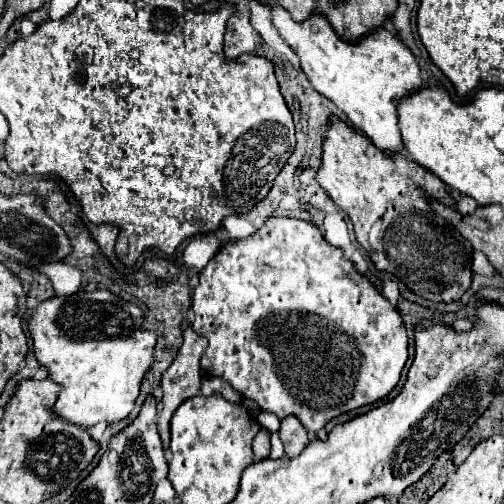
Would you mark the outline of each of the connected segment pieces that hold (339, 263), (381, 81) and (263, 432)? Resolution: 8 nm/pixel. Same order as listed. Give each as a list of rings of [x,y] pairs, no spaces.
[[[282,216],[270,218],[264,222],[260,230],[256,230],[248,238],[222,244],[218,254],[200,272],[200,284],[192,294],[190,310],[192,310],[192,328],[208,340],[208,348],[204,350],[200,360],[202,372],[208,376],[218,376],[228,380],[236,392],[240,392],[244,398],[254,400],[264,412],[272,412],[280,420],[284,420],[290,414],[298,416],[300,422],[306,426],[306,430],[312,430],[312,432],[318,432],[342,412],[350,412],[384,398],[398,384],[400,372],[408,358],[408,336],[406,336],[406,328],[404,328],[398,306],[390,304],[390,300],[366,276],[356,272],[354,264],[344,256],[342,248],[328,244],[320,228],[306,220],[282,218]]]
[[[270,10],[272,24],[280,32],[282,40],[296,52],[300,66],[310,80],[310,84],[326,98],[330,98],[352,122],[354,128],[364,132],[372,142],[388,152],[402,150],[402,138],[398,130],[396,106],[402,96],[418,90],[422,86],[420,66],[414,54],[402,44],[400,38],[384,28],[360,36],[358,42],[342,40],[322,14],[312,14],[304,22],[292,22],[286,10]]]
[[[260,428],[260,432],[254,438],[254,460],[266,458],[270,452],[270,432],[266,428]]]

